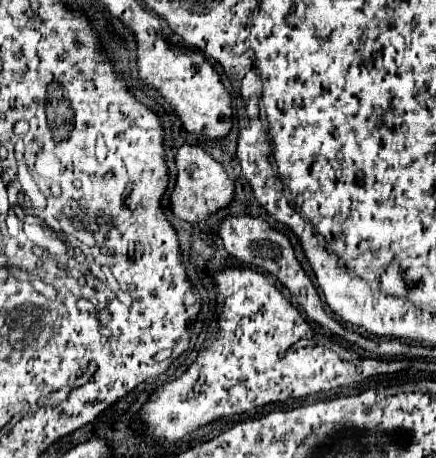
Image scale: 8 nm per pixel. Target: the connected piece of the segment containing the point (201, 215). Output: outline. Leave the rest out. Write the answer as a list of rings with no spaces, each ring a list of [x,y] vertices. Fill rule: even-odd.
[[[193,145],[179,147],[179,151],[175,153],[175,165],[177,165],[177,181],[169,199],[171,213],[175,217],[187,223],[199,223],[217,209],[223,209],[233,201],[233,193],[235,193],[233,181],[225,173],[225,169],[201,147],[193,147]]]

